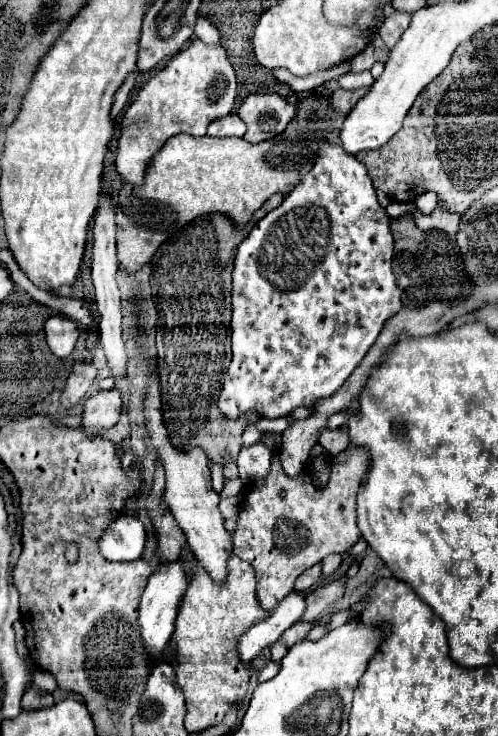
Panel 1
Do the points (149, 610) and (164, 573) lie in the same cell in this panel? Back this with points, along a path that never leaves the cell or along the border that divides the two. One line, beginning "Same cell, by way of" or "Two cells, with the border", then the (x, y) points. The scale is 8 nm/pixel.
Same cell, by way of (151, 610)

